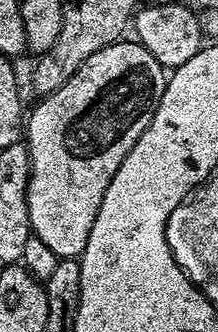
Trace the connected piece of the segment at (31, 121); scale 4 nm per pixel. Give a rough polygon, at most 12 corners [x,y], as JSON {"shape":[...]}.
{"shape":[[137,40],[24,122],[30,228],[60,260],[164,96]]}

